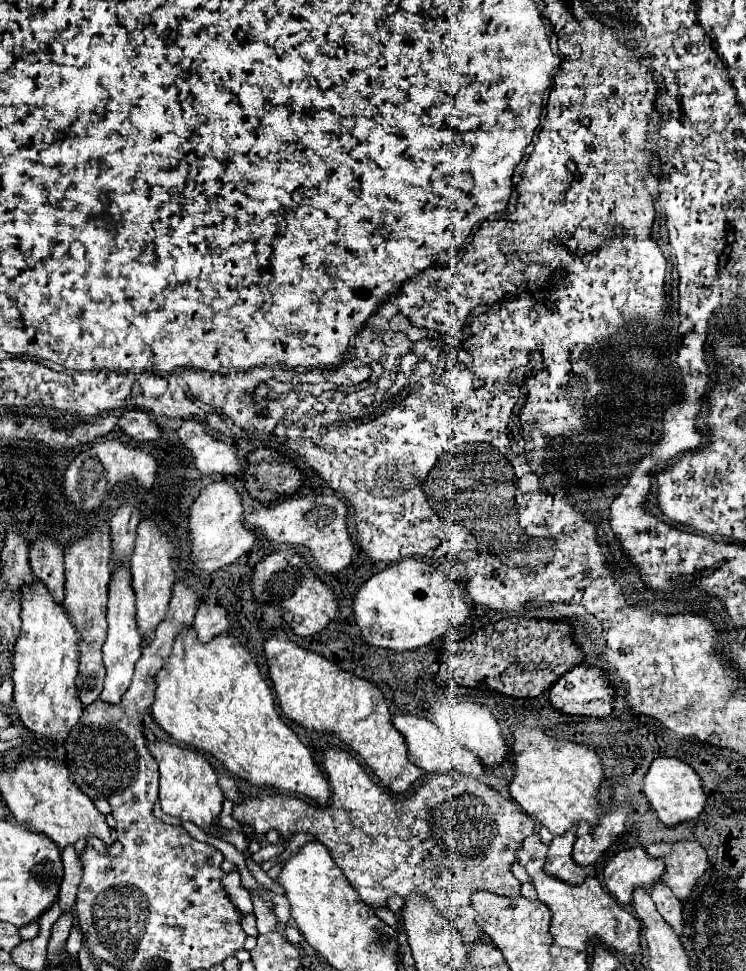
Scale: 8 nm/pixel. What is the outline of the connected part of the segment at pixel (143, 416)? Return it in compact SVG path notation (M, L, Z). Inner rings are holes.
M128 410L118 418L116 428L132 442L150 442L160 438L160 430L156 422L150 418L150 414L142 410Z

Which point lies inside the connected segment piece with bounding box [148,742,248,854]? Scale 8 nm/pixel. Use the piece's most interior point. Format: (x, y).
(189, 790)

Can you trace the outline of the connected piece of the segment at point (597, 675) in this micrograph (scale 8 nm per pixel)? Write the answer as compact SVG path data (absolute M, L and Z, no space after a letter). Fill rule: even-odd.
M576 666L550 688L550 704L568 716L604 718L612 714L612 684L596 668Z

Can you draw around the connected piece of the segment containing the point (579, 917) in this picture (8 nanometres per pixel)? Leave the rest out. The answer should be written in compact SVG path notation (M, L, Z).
M532 834L522 842L516 856L518 862L526 868L526 872L532 876L532 884L536 886L538 900L544 902L552 910L552 926L550 932L556 938L556 944L562 948L574 948L578 952L586 952L588 946L594 944L594 940L600 940L600 944L606 944L608 948L620 952L620 954L640 954L640 920L632 916L626 908L602 888L602 884L588 876L582 886L566 886L560 880L554 880L552 876L546 876L542 872L544 860L546 860L548 846L540 842L538 834Z

